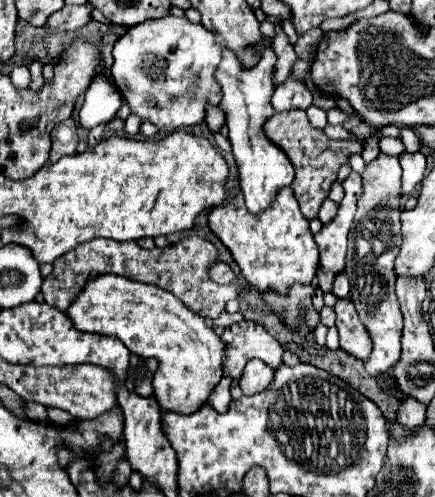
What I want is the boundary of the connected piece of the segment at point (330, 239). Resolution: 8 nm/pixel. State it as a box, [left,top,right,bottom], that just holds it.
[315,172,363,292]

